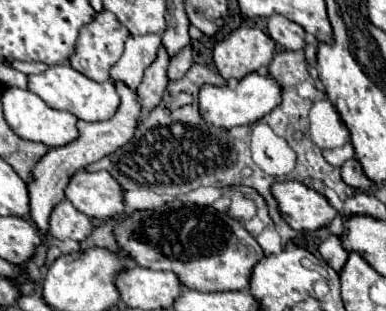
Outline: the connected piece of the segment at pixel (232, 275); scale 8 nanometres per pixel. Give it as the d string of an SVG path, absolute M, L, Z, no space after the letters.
M179 199L153 211L135 211L115 229L115 237L121 251L141 267L173 271L185 287L195 291L247 289L251 267L265 255L239 221L213 207L197 207Z

